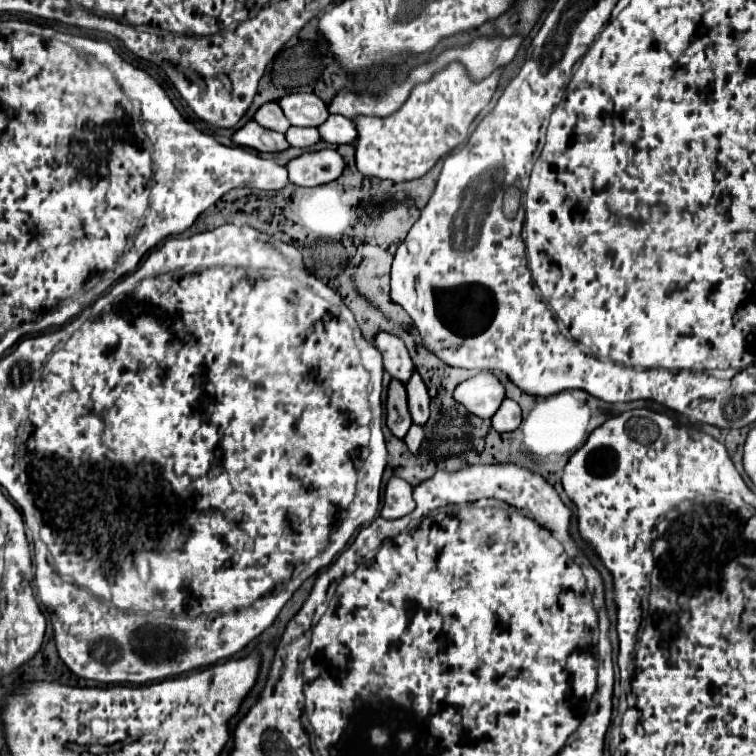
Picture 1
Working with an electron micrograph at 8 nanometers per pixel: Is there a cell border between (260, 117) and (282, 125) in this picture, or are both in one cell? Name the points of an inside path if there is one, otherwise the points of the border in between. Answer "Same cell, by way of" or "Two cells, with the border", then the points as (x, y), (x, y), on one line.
Same cell, by way of (272, 118)

